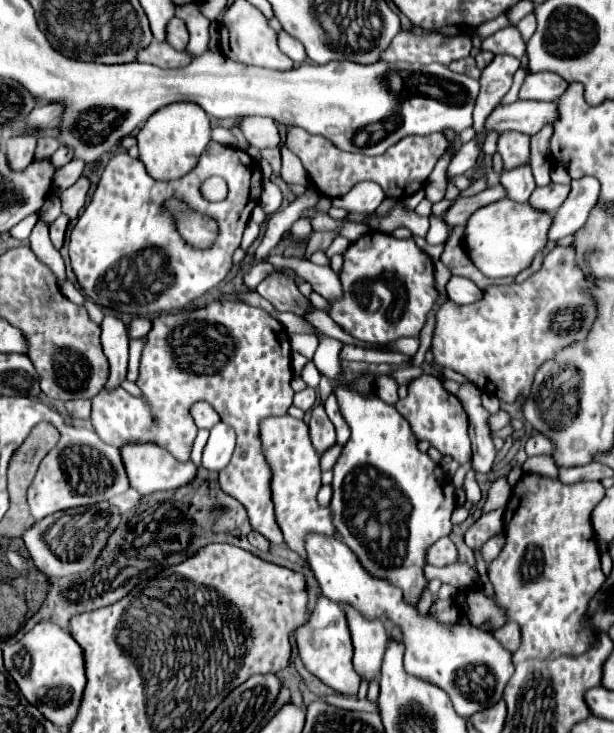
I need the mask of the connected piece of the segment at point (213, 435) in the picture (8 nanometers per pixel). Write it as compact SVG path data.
M218 422L210 430L210 438L208 438L208 444L206 444L204 454L202 454L202 466L206 470L220 472L222 468L228 466L232 452L234 452L234 446L236 446L234 430L228 424Z

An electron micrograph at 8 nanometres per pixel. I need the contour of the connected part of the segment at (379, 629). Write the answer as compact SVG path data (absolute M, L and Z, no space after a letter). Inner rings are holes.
M340 604L354 644L354 670L368 684L380 676L380 664L386 650L386 628L382 620L368 620L350 604Z

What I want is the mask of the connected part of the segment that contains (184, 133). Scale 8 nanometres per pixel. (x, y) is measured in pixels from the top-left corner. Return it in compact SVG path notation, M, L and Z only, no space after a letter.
M192 104L166 106L164 110L158 110L156 114L152 114L152 118L148 118L148 122L136 134L136 138L140 148L140 160L144 162L148 174L160 182L178 180L196 168L198 158L208 148L212 140L210 120L204 114L204 110Z

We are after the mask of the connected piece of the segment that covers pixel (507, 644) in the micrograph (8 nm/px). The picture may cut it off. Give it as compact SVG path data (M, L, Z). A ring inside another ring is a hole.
M506 622L498 630L494 630L494 636L510 652L516 650L516 646L520 646L520 628L516 628L512 622Z

